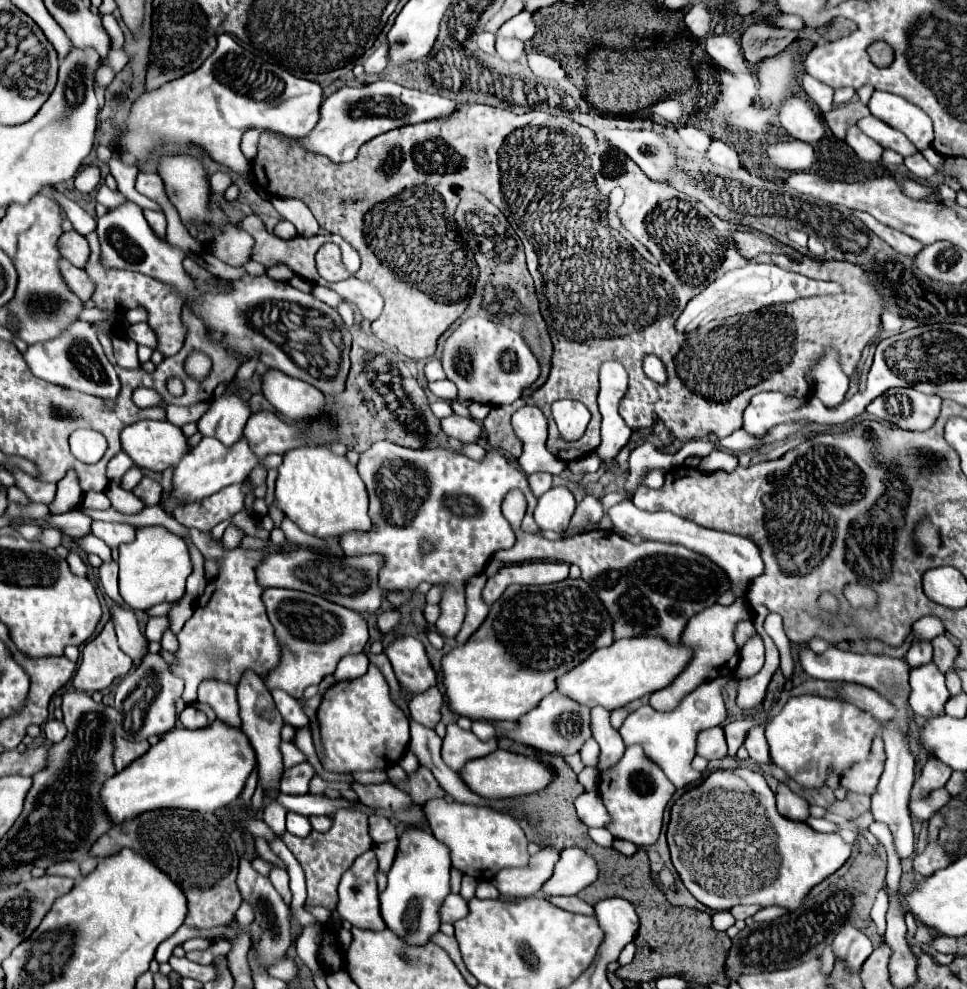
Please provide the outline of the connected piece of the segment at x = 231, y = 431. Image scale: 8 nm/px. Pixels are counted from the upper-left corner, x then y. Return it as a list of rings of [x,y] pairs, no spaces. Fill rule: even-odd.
[[[224,393],[212,401],[196,425],[204,437],[216,437],[224,445],[234,445],[242,437],[248,417],[250,405],[238,393]]]

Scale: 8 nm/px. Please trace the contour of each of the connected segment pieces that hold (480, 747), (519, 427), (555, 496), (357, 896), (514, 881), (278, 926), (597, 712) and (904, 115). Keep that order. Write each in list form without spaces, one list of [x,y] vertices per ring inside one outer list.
[[[456,723],[448,725],[448,731],[442,743],[442,761],[456,773],[462,771],[466,761],[486,757],[492,751],[496,751],[496,739],[480,741],[472,731],[460,729]]]
[[[524,405],[512,415],[511,423],[518,439],[522,441],[518,465],[526,475],[542,471],[560,475],[566,469],[566,463],[546,449],[548,422],[538,407]]]
[[[552,487],[538,499],[534,519],[540,529],[562,533],[568,527],[574,509],[576,509],[574,495],[566,487]]]
[[[366,851],[362,853],[352,867],[342,875],[342,881],[338,885],[338,905],[336,911],[342,919],[346,919],[348,923],[352,923],[352,927],[358,929],[372,929],[372,931],[382,931],[386,929],[382,917],[380,917],[380,901],[378,901],[378,889],[376,889],[376,869],[378,869],[378,861],[374,851]]]
[[[544,847],[530,857],[528,867],[520,869],[502,869],[498,877],[492,879],[492,885],[500,891],[504,899],[532,897],[542,885],[552,877],[552,869],[560,857],[560,851],[554,847]]]
[[[242,857],[240,859],[240,873],[238,873],[238,889],[242,893],[242,899],[250,901],[250,905],[254,907],[254,913],[256,913],[256,921],[260,923],[262,927],[262,939],[260,943],[256,943],[254,947],[258,949],[258,955],[260,955],[260,965],[266,967],[266,965],[272,965],[278,957],[286,955],[290,943],[292,943],[292,937],[290,937],[290,923],[288,923],[288,915],[290,915],[290,909],[288,905],[282,901],[280,893],[274,889],[274,885],[270,883],[268,877],[260,875],[250,859]]]
[[[594,707],[592,709],[592,719],[590,719],[590,729],[594,739],[600,745],[600,757],[598,757],[598,765],[596,769],[600,773],[604,773],[606,769],[610,769],[614,763],[620,761],[622,753],[624,753],[624,743],[622,737],[616,729],[612,729],[610,725],[610,713],[602,707]]]
[[[874,91],[868,101],[868,109],[880,121],[902,131],[918,149],[932,145],[932,119],[918,105],[886,91]]]

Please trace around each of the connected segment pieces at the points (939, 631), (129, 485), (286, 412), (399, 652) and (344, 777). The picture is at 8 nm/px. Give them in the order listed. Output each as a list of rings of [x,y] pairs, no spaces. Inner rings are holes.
[[[928,615],[928,617],[922,617],[922,619],[918,619],[914,625],[912,625],[912,631],[914,631],[914,639],[928,639],[928,641],[932,641],[934,637],[938,637],[938,635],[944,635],[944,625],[942,625],[942,621],[938,619],[938,617],[932,617],[932,615]]]
[[[134,465],[134,467],[122,477],[121,486],[123,489],[131,491],[138,484],[140,479],[142,479],[142,469]]]
[[[268,369],[262,375],[262,393],[278,413],[292,421],[324,413],[326,399],[318,389],[314,389],[314,385],[276,369]]]
[[[398,637],[386,649],[386,657],[394,667],[400,687],[408,695],[414,697],[436,685],[436,671],[430,665],[426,649],[414,637]]]
[[[302,727],[296,731],[296,737],[294,737],[294,745],[306,753],[308,761],[314,765],[314,768],[319,776],[327,781],[346,781],[347,783],[354,782],[353,777],[350,774],[329,774],[322,768],[322,765],[316,757],[316,749],[314,749],[314,743],[312,743],[312,733],[310,733],[310,727]]]

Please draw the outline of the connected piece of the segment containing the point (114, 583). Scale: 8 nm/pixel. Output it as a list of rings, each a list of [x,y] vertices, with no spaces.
[[[114,561],[110,563],[104,563],[100,567],[100,579],[102,579],[102,585],[108,593],[108,597],[116,603],[116,605],[124,605],[122,603],[122,597],[120,597],[120,591],[118,591],[118,565]]]

